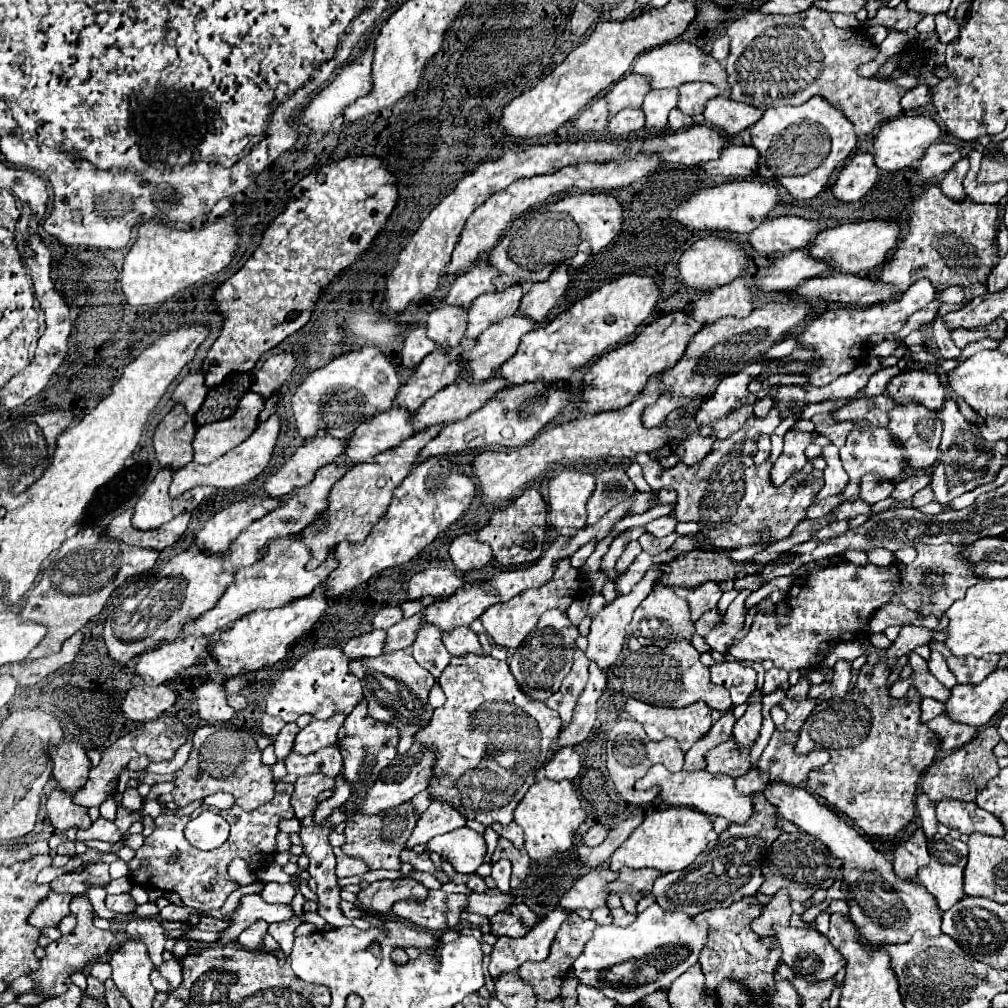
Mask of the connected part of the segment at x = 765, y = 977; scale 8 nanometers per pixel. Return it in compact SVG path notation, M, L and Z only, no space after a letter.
M743 898L735 902L729 908L719 908L719 910L709 910L701 912L699 916L693 918L693 922L705 922L707 924L707 942L699 954L699 964L705 974L705 990L715 992L717 984L725 978L739 980L743 982L749 990L753 990L755 998L763 998L765 994L771 994L771 986L775 986L773 972L775 966L781 960L781 950L779 942L775 938L763 938L751 930L751 918L759 916L761 906L749 898Z

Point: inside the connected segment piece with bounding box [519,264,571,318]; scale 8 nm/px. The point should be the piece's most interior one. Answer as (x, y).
(542, 296)

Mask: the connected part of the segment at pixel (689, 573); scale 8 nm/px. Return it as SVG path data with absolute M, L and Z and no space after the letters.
M693 550L679 554L671 564L663 566L661 584L697 588L703 582L715 580L737 580L747 574L759 574L765 564L757 562L735 562L723 550Z

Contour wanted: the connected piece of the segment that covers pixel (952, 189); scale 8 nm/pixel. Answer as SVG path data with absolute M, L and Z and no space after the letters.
M963 158L963 162L957 162L957 164L945 174L945 178L943 178L943 182L941 182L941 192L943 192L947 198L951 198L951 200L955 200L955 202L963 202L963 200L967 198L967 196L965 196L965 190L963 190L963 178L965 178L967 170L969 170L969 160Z

